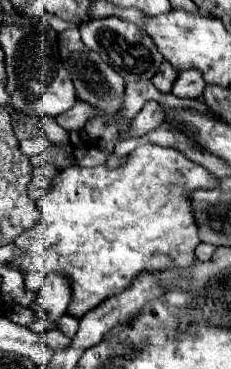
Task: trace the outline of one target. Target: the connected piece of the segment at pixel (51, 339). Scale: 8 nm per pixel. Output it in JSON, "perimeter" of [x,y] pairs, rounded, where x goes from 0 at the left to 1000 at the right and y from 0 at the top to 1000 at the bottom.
{"perimeter":[[[221,892],[186,900],[182,916],[186,930],[229,946],[229,951],[286,946],[307,930],[307,919],[251,892]]]}

